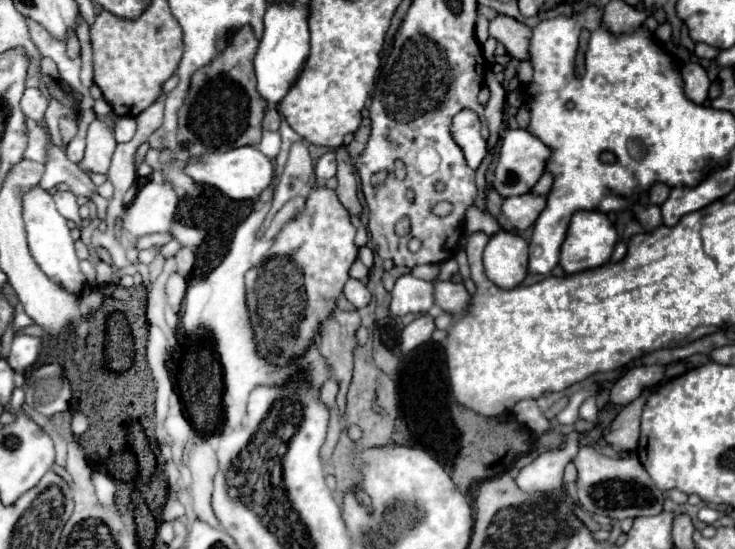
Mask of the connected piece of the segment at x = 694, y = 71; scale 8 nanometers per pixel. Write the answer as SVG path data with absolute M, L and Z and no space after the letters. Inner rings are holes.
M690 62L680 68L680 74L682 74L686 98L692 100L694 104L704 104L708 98L708 88L710 88L710 80L706 76L706 70L700 64Z

